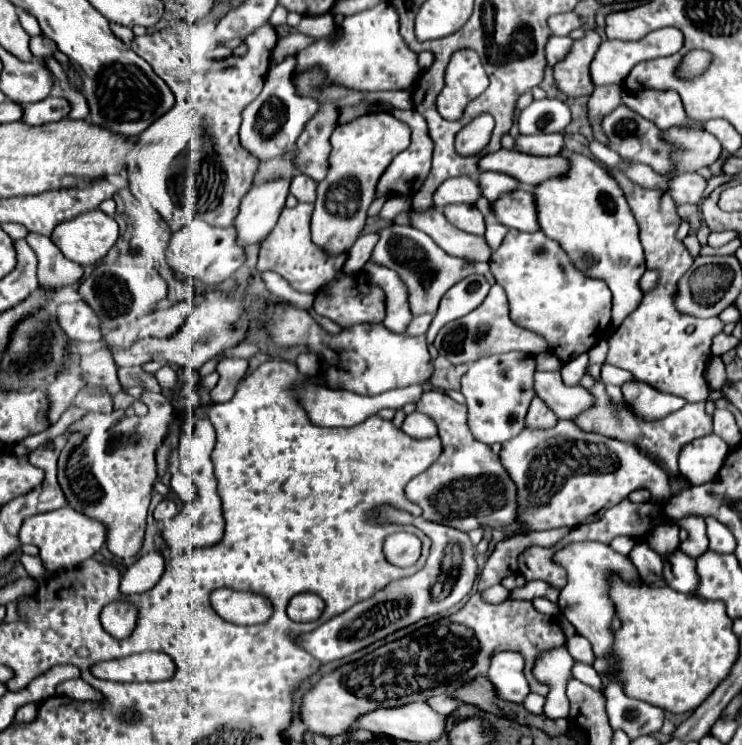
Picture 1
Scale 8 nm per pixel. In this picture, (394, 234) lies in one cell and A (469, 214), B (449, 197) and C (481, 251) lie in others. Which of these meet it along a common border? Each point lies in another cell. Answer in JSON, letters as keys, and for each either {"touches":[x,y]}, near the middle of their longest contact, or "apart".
{"A":"apart","B":"apart","C":{"touches":[444,249]}}

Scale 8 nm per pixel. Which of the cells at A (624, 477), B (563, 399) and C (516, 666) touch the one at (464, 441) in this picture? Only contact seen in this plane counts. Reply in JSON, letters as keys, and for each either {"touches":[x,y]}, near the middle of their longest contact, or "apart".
{"A":{"touches":[514,484]},"B":"apart","C":"apart"}

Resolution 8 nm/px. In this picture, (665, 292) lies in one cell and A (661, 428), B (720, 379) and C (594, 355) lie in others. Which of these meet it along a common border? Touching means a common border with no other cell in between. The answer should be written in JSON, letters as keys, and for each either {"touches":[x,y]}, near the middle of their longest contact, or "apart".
{"A":{"touches":[696,401]},"B":{"touches":[704,373]},"C":{"touches":[608,350]}}

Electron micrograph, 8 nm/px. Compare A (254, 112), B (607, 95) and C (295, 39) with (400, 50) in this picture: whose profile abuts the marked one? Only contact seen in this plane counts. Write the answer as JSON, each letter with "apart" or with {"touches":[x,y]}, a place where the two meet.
{"A":{"touches":[295,63]},"B":"apart","C":{"touches":[305,48]}}

